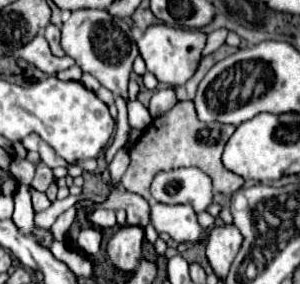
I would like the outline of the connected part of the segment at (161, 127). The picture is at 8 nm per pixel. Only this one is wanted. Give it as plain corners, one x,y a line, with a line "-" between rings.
177,101
177,105
171,111
157,117
145,129
143,137
133,147
129,147
131,163
129,163
129,169
125,171
125,175
121,179
123,187
133,191
133,193
139,193
141,197
145,197
149,201
151,199
149,187
151,187
153,177
159,171
171,171
177,167
197,167
211,177
213,189
217,193
233,195
245,183
243,177
227,171
221,165
221,153
223,153
225,141
231,137
233,129
235,129
233,125
217,125
217,123
205,125
197,119
197,113
195,113
191,101

